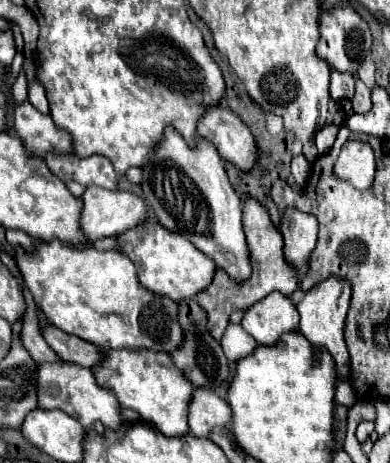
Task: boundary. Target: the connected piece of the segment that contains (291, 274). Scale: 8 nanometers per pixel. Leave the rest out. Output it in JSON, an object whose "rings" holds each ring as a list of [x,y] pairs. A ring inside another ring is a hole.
{"rings":[[[252,197],[244,199],[242,205],[244,205],[244,233],[246,233],[246,241],[250,245],[252,277],[242,287],[238,287],[236,283],[232,283],[228,279],[228,275],[222,269],[218,269],[216,275],[214,275],[214,281],[210,283],[210,287],[204,289],[204,291],[200,291],[196,295],[198,305],[206,311],[210,337],[214,337],[214,341],[218,341],[218,343],[222,339],[222,333],[224,333],[224,329],[228,325],[228,317],[230,317],[232,311],[236,311],[236,309],[248,309],[250,305],[254,305],[256,301],[264,299],[272,291],[280,291],[282,295],[290,297],[298,289],[298,285],[300,285],[298,271],[286,261],[284,251],[282,251],[282,247],[284,247],[282,235],[272,225],[268,211],[256,199],[252,199]]]}

